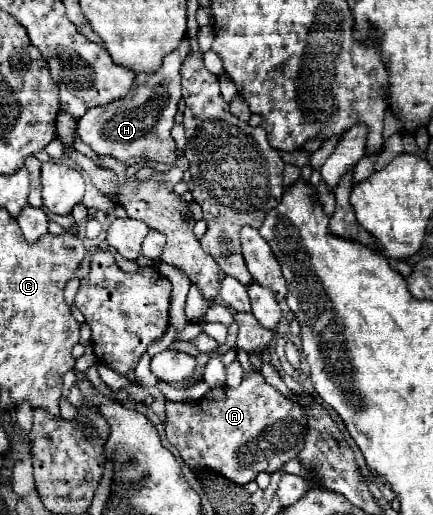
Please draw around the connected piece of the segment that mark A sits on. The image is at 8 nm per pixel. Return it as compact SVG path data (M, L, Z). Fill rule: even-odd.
M244 372L242 384L238 388L212 388L206 392L202 400L188 406L182 402L166 400L166 438L168 442L180 452L186 466L194 472L212 472L228 482L238 486L246 486L248 482L256 480L260 472L276 472L288 460L296 458L300 450L300 442L304 442L304 412L302 408L282 396L274 386L270 386L260 372Z

